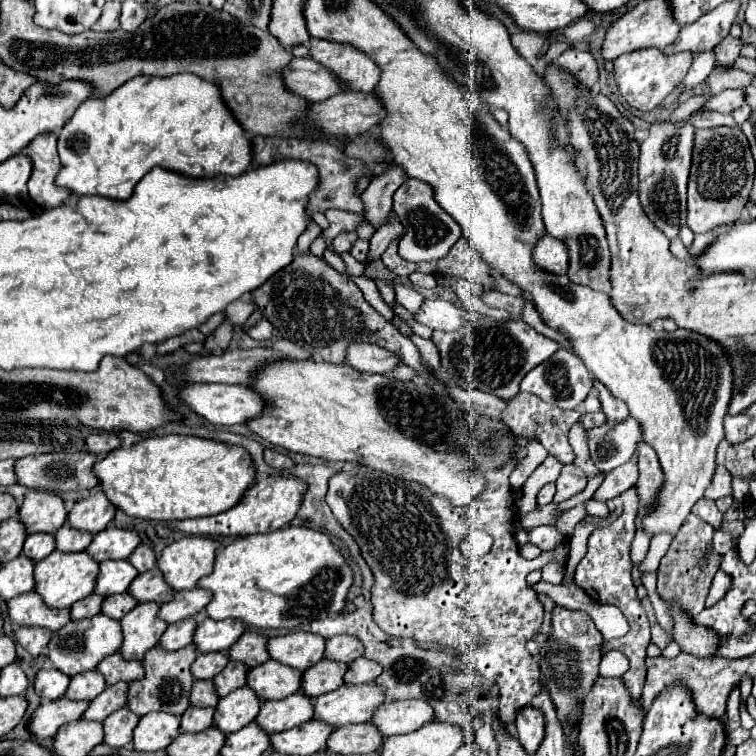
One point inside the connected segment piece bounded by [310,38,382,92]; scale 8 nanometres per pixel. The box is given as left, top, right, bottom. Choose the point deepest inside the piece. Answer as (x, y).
(353, 67)

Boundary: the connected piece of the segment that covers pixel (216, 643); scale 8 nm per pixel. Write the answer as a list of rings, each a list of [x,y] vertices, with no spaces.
[[[204,618],[194,630],[194,646],[198,652],[226,652],[244,632],[244,624],[238,620],[212,620]]]

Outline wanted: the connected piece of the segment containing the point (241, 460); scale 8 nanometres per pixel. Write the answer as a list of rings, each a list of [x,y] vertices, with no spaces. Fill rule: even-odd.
[[[148,436],[134,446],[120,446],[94,464],[102,492],[128,516],[174,522],[220,514],[232,508],[254,480],[254,464],[240,446],[196,436]]]

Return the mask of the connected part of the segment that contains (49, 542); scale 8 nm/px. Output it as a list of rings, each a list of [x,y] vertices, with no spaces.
[[[30,534],[24,542],[24,554],[32,562],[40,562],[52,552],[54,552],[54,536],[52,534]]]

